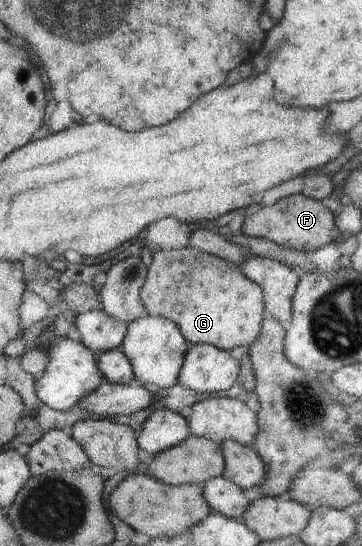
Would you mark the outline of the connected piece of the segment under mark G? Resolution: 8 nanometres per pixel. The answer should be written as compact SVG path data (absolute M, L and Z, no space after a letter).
M181 249L169 253L161 250L155 253L142 290L142 300L151 316L174 321L193 345L213 344L230 352L239 346L251 346L255 343L264 325L266 299L261 284L249 279L240 266L195 249Z

